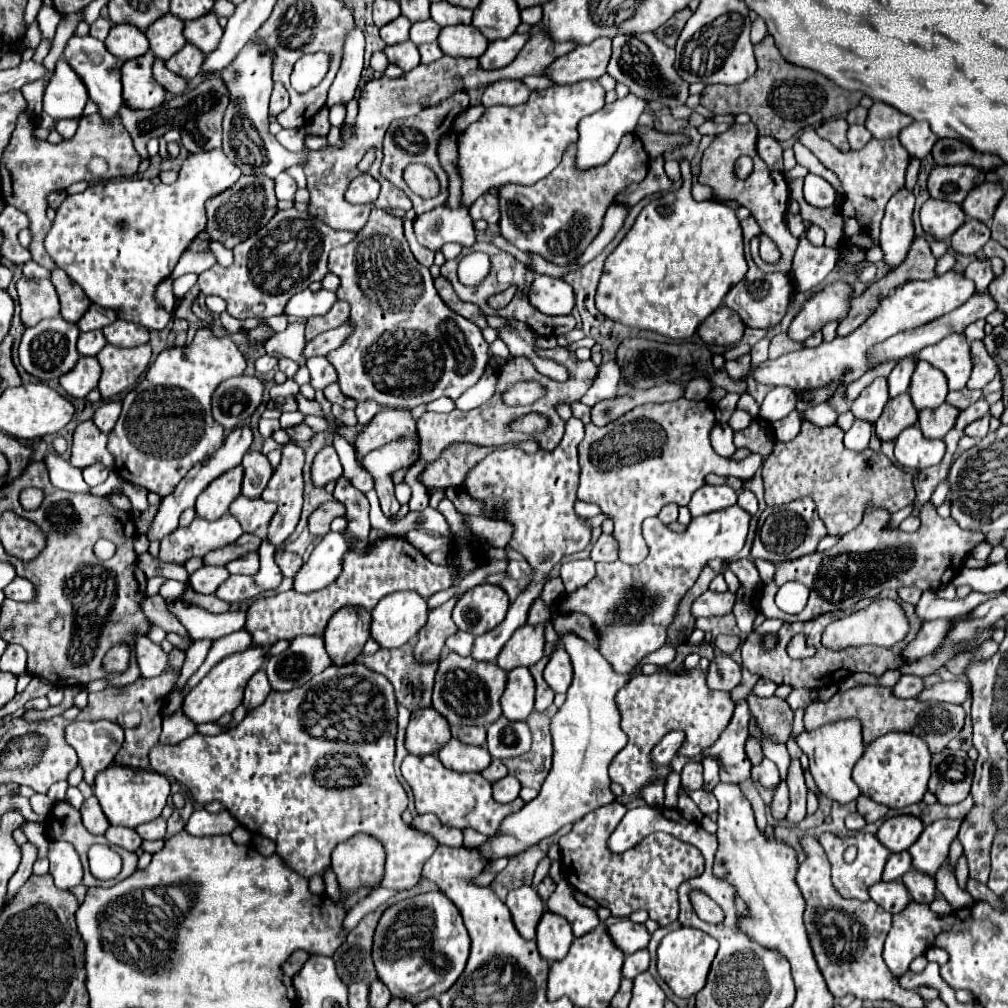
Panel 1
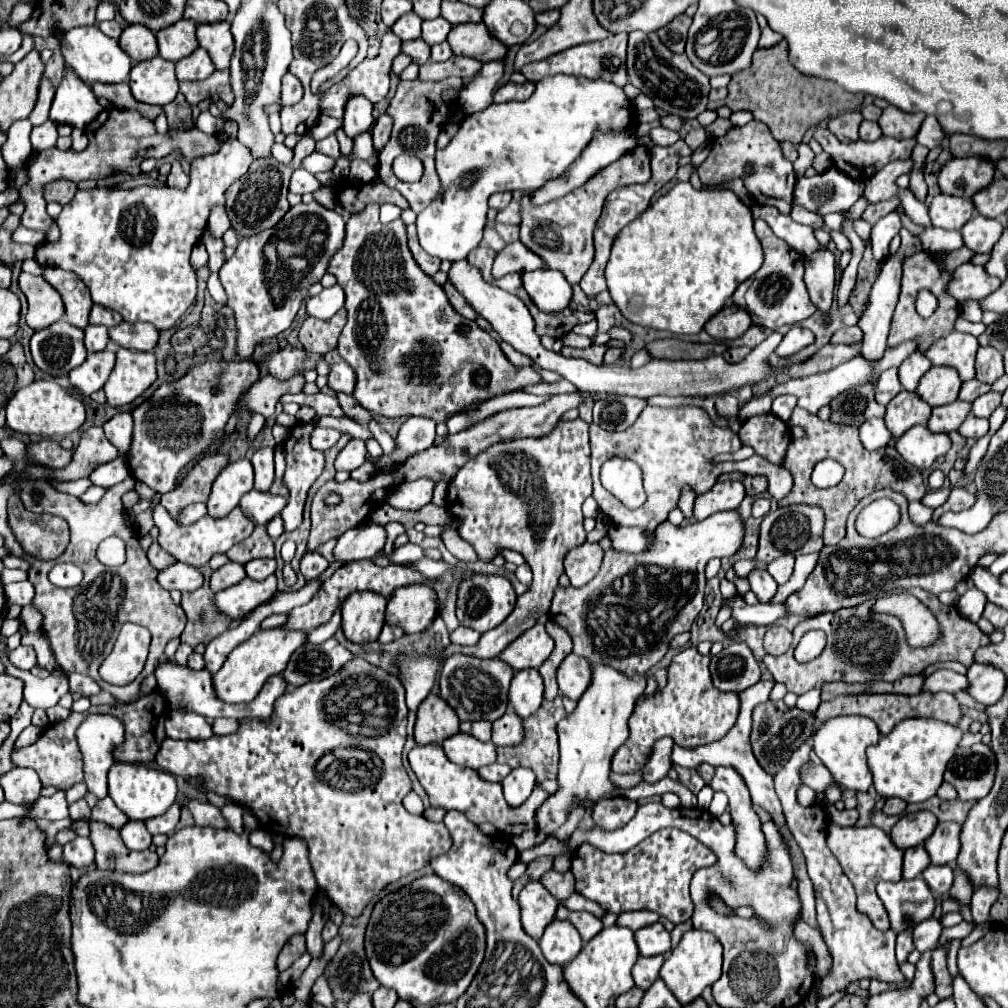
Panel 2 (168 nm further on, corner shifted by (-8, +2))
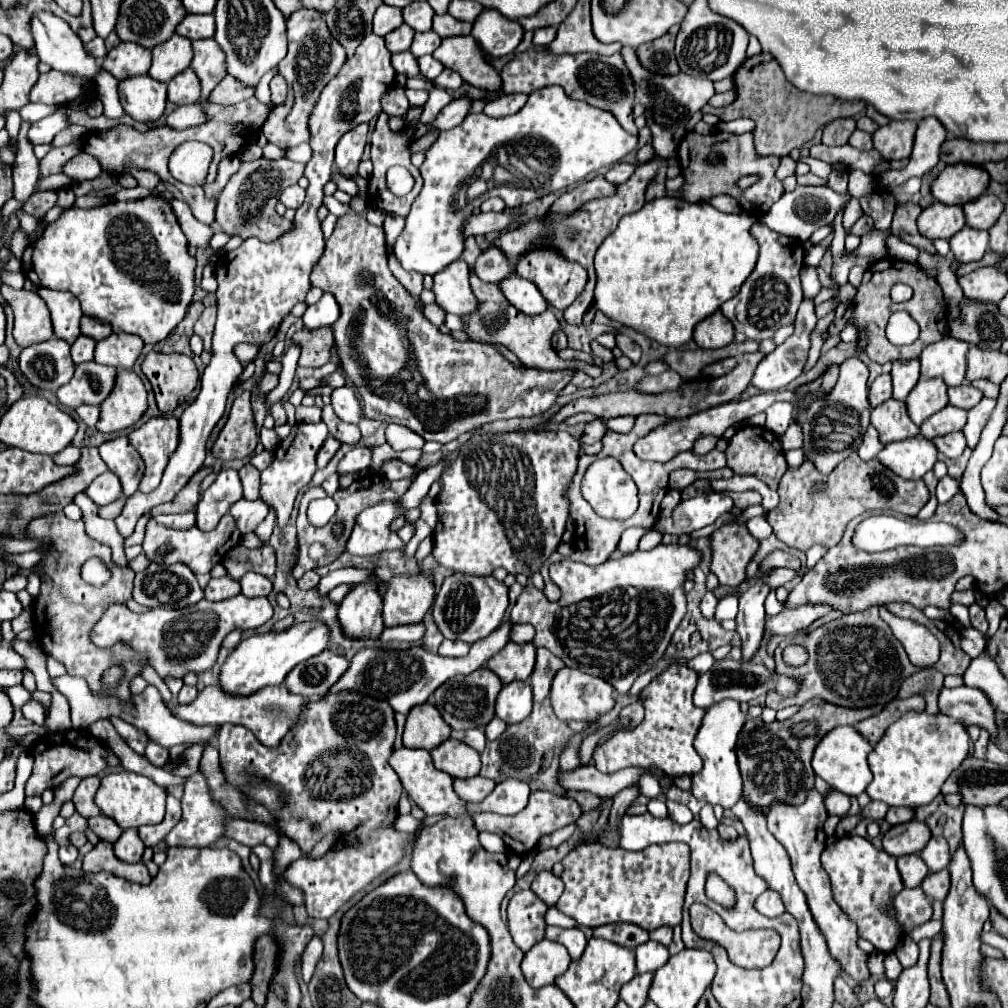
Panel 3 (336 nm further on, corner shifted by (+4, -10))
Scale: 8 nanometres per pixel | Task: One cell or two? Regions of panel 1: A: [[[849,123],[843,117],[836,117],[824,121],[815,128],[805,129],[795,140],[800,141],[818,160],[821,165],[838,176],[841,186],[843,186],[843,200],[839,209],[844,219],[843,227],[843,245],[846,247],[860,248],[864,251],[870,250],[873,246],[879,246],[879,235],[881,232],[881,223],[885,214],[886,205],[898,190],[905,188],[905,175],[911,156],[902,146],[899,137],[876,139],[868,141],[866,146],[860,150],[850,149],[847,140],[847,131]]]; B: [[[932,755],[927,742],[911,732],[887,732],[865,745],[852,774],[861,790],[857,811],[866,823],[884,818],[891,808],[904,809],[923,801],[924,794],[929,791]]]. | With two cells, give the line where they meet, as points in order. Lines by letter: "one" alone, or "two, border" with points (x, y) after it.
A: two, border (814, 128), (821, 137), (827, 139), (841, 150), (849, 149)
B: two, border (861, 794), (863, 793), (890, 808)

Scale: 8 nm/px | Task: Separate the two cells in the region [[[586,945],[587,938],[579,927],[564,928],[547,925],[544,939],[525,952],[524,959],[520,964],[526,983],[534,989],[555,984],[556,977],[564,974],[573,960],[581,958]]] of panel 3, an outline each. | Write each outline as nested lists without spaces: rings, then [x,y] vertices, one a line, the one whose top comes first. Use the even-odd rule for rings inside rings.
[[[547,925],[545,938],[565,946],[572,957],[572,961],[581,958],[587,945],[587,938],[579,927],[564,928]]]
[[[544,937],[525,952],[520,968],[526,983],[540,989],[555,984],[556,977],[564,974],[572,962],[565,946]]]

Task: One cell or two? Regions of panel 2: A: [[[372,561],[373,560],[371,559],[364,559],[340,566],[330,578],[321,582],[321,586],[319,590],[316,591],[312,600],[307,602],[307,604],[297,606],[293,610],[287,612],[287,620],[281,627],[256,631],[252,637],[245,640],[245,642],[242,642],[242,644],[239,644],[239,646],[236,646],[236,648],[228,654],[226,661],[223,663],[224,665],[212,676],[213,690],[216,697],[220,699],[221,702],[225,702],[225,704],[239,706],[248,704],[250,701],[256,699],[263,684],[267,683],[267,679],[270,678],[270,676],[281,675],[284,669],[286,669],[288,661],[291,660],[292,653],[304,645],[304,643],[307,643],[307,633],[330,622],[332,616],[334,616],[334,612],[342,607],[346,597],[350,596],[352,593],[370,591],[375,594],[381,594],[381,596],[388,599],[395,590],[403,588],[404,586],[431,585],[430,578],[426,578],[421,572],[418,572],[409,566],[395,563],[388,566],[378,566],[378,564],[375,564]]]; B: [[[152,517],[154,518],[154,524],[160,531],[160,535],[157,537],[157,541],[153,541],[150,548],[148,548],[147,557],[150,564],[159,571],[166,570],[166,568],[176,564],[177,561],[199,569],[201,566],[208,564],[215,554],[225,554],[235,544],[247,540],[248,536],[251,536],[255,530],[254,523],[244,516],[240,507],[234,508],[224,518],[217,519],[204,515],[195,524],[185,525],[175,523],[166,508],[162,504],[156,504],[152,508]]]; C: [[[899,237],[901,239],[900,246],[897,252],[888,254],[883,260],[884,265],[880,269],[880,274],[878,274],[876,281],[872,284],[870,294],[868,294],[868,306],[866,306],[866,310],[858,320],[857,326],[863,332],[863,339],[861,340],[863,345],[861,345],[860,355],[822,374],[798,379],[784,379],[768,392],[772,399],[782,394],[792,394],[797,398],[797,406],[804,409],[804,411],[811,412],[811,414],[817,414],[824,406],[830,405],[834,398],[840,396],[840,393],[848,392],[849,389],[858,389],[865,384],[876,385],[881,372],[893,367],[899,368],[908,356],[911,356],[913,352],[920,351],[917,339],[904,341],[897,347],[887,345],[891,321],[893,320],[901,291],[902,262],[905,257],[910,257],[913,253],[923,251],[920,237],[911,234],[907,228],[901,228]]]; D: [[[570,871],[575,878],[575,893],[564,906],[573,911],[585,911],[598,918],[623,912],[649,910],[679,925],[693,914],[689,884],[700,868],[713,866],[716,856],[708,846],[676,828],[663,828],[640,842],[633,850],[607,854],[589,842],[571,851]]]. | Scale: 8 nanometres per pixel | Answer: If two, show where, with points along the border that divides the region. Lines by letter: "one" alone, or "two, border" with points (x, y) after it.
A: two, border (280, 627), (284, 630), (299, 629), (306, 633)
B: two, border (157, 541), (165, 551), (177, 560)
C: two, border (887, 345), (883, 354), (876, 359), (860, 355)
D: two, border (575, 893), (592, 899), (608, 914)

